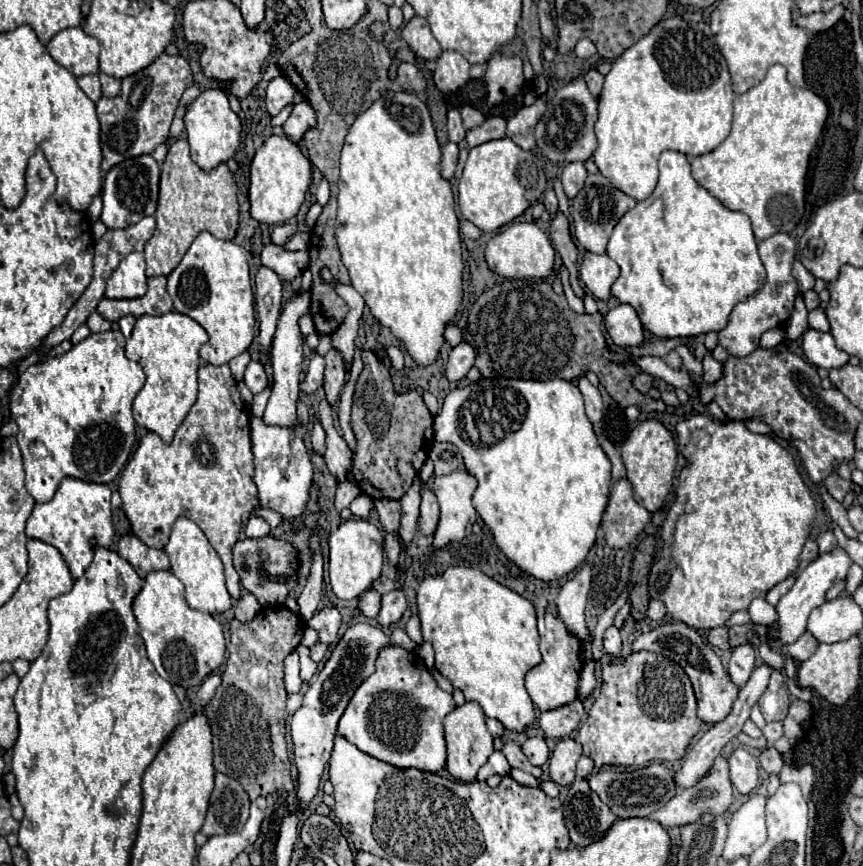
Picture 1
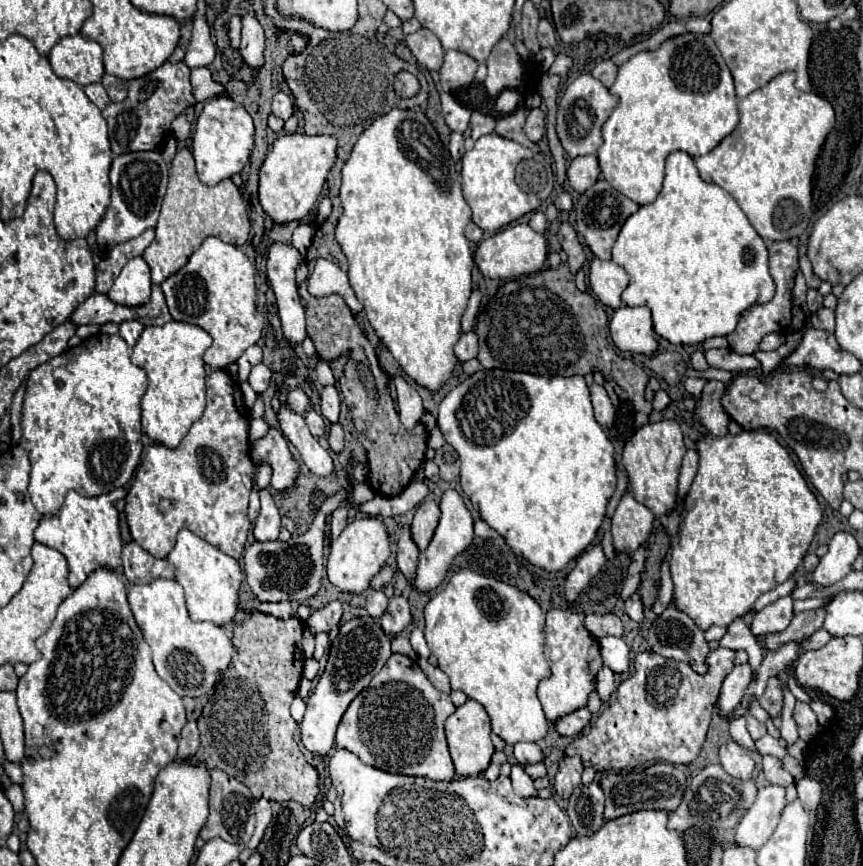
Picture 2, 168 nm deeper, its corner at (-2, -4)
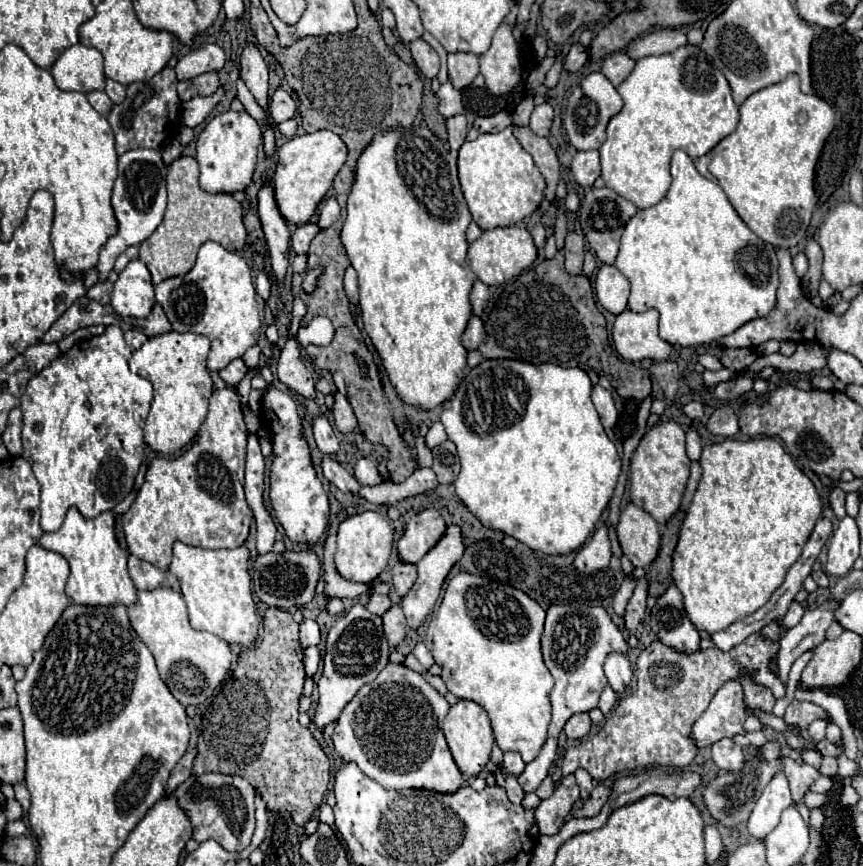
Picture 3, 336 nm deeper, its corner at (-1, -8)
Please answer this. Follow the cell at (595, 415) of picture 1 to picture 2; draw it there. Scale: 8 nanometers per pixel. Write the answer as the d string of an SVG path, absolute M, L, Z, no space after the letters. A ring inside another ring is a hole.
M592 385L590 387L590 393L592 393L592 405L594 405L594 415L596 415L596 421L602 425L602 427L610 427L612 421L614 421L614 405L606 393L606 389L602 385Z

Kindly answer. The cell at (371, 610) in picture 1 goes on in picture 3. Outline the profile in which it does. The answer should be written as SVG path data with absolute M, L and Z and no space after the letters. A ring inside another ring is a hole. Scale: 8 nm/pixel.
M377 593L371 595L369 605L367 605L367 609L369 609L371 613L375 613L375 615L383 615L389 607L391 607L389 597L387 597L387 595L377 595Z

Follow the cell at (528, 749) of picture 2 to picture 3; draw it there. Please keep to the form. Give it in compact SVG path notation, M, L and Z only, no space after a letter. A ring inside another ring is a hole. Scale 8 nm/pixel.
M505 753L503 757L503 767L511 775L521 775L525 771L525 761L521 759L519 753Z

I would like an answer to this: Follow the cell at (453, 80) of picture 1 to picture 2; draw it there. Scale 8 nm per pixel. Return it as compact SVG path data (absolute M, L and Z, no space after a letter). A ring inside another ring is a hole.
M446 51L444 65L440 69L440 89L454 91L464 85L470 85L478 69L476 59L462 51Z

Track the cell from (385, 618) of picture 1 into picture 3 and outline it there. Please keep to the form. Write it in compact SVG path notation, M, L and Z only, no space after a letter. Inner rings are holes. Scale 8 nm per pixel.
M393 605L385 615L383 615L383 627L385 627L385 637L391 647L397 647L405 635L407 635L407 619L403 615L401 605Z

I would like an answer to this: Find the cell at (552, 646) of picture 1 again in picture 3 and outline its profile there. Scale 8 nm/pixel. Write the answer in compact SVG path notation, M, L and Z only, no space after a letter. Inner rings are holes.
M551 605L547 609L545 633L541 637L541 649L547 669L555 679L555 687L551 691L551 723L549 723L549 739L541 747L539 755L525 767L519 775L519 783L525 793L531 793L539 787L539 783L547 777L547 771L557 753L559 733L563 731L567 719L577 713L591 711L597 707L599 695L607 685L603 675L605 655L611 651L627 653L627 643L619 631L619 627L611 621L603 607L587 607L587 605Z

